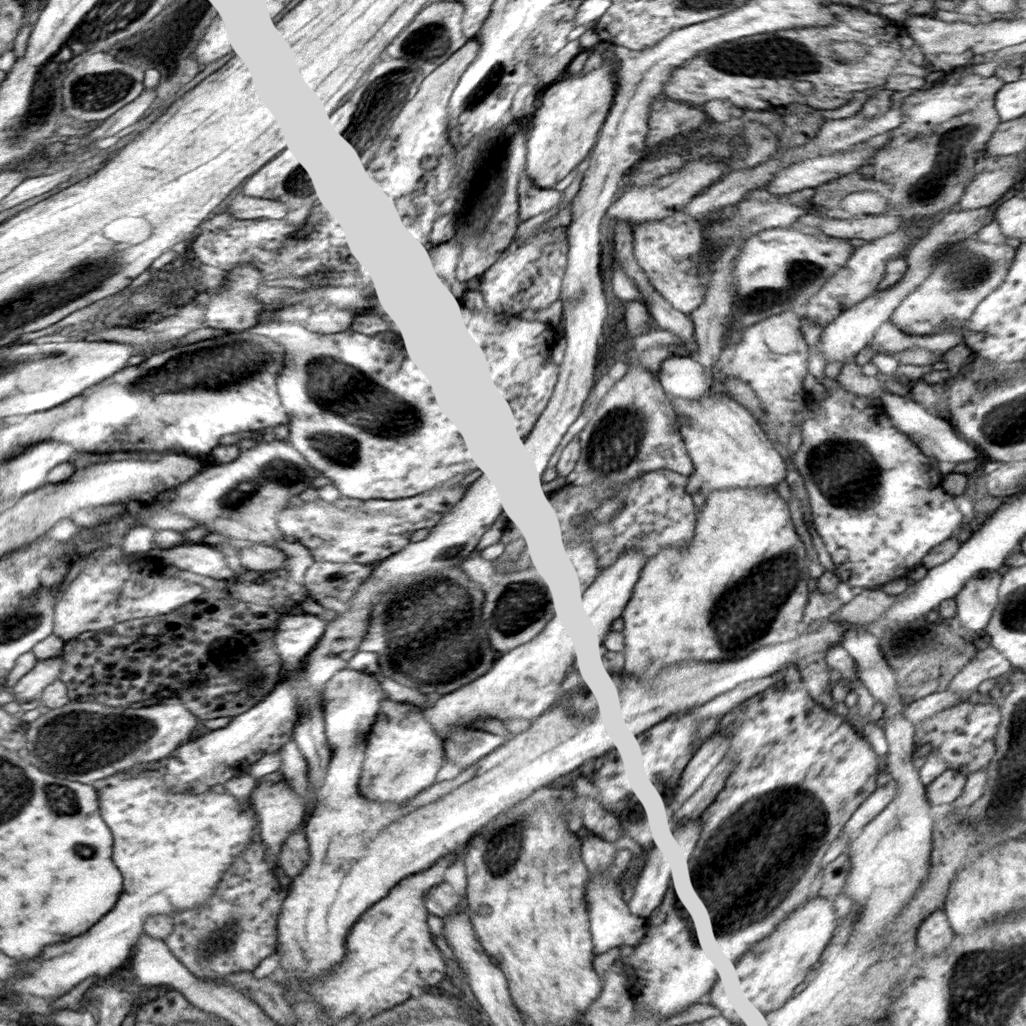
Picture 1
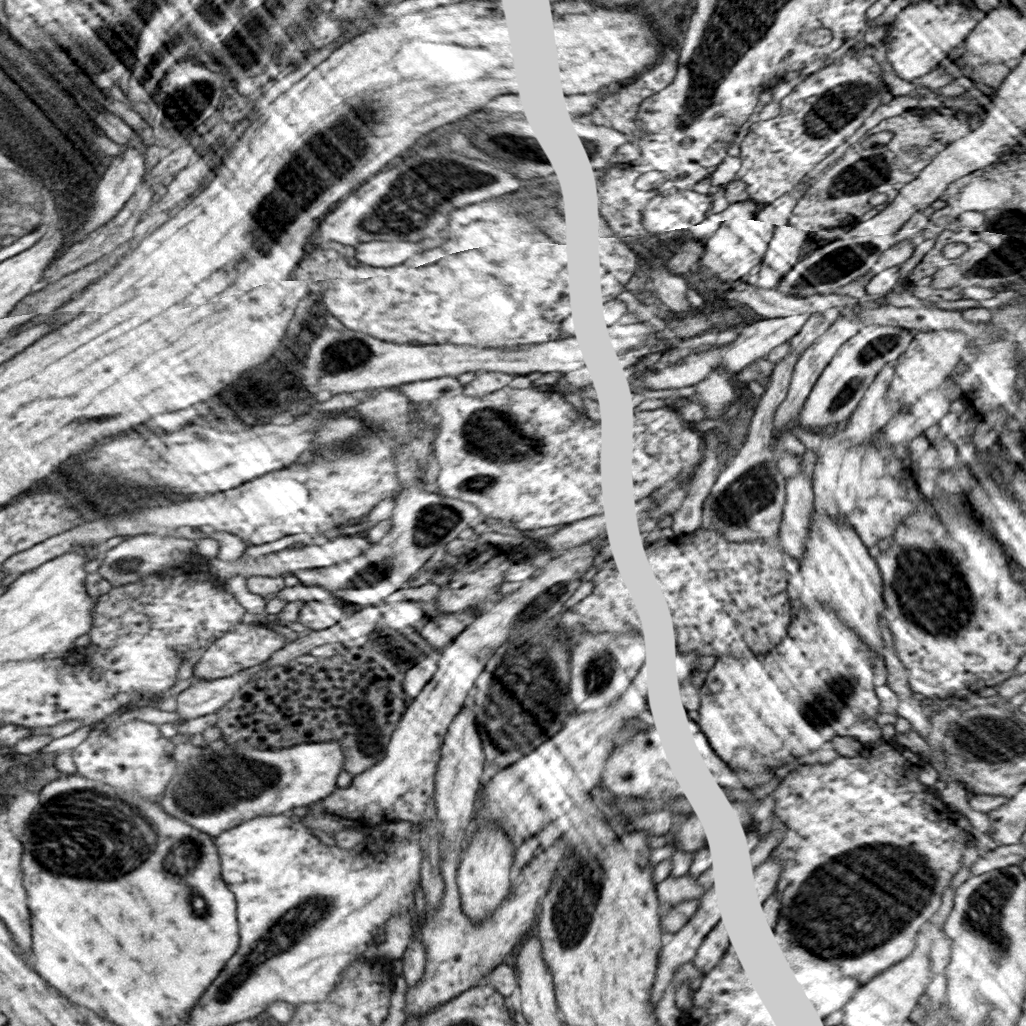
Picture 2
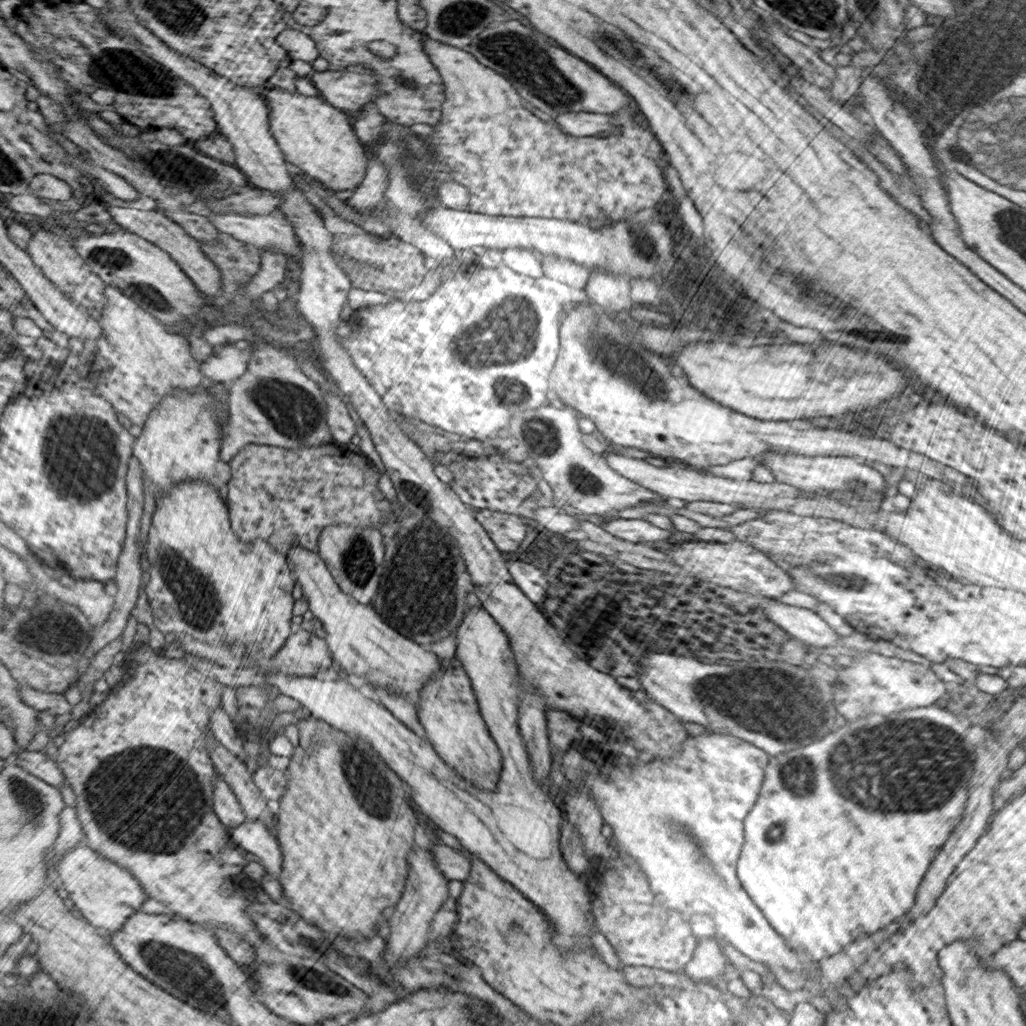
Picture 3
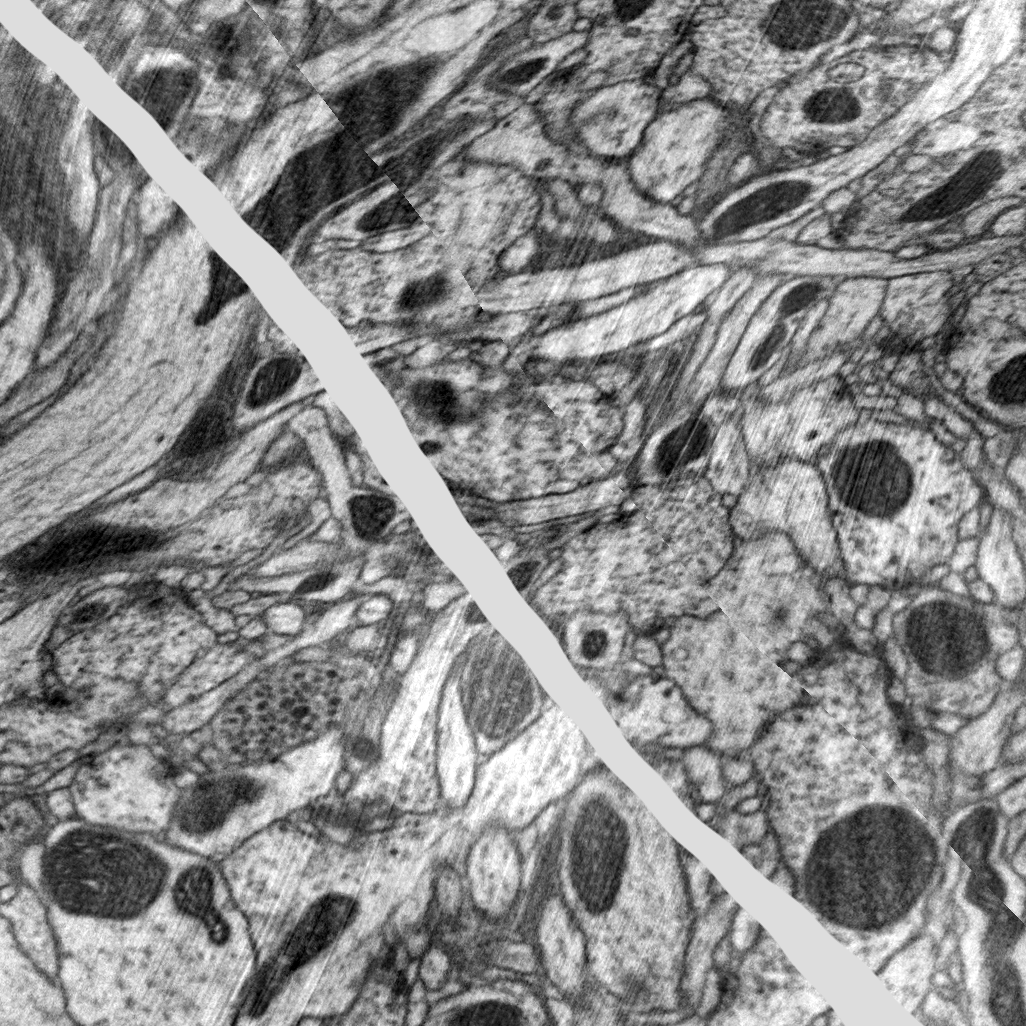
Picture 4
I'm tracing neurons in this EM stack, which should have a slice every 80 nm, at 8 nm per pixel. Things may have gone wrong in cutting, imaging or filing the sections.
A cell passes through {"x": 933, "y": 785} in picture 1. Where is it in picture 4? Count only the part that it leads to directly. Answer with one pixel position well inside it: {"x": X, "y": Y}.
{"x": 1021, "y": 796}

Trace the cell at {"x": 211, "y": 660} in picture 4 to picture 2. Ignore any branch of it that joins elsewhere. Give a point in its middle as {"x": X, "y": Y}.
{"x": 249, "y": 644}

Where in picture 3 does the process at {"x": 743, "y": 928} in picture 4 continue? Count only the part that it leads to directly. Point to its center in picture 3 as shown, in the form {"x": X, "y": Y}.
{"x": 225, "y": 807}

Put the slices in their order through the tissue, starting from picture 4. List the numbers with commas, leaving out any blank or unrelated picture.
4, 2, 3, 1

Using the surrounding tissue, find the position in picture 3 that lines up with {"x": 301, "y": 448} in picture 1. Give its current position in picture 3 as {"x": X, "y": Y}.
{"x": 534, "y": 408}

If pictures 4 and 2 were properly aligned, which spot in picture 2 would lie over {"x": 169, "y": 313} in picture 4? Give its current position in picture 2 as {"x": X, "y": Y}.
{"x": 187, "y": 266}

